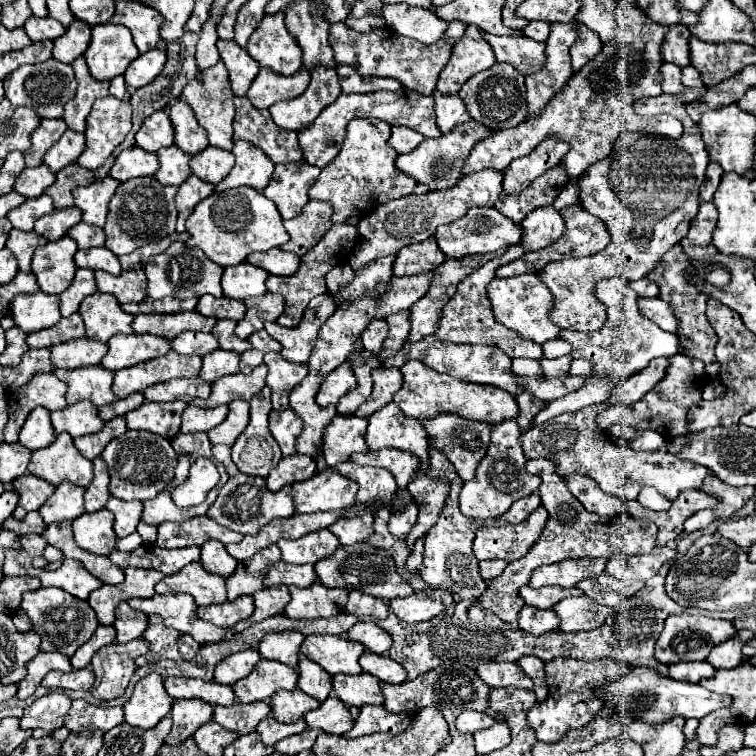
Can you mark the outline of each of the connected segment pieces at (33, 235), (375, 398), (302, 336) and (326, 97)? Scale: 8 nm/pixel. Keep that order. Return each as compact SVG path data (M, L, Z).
M10 230L10 236L8 236L8 250L16 256L18 260L18 268L22 272L30 272L30 260L32 260L32 254L38 246L46 244L48 240L44 240L36 230L30 230L30 232L20 232L20 230Z
M378 366L372 370L372 378L374 378L374 388L372 394L368 396L368 400L354 412L354 416L358 418L368 418L372 416L376 410L380 410L382 406L386 406L388 402L392 402L392 396L400 390L402 386L402 374L398 368L384 368Z
M330 294L316 296L304 310L304 316L298 326L294 328L284 328L276 322L268 322L264 328L266 332L276 338L282 344L282 356L290 362L306 364L310 360L314 342L318 338L318 332L322 324L332 316L336 310L336 302L332 300Z
M316 66L312 68L312 80L308 90L292 100L276 102L270 108L274 122L284 130L298 132L314 122L314 118L340 96L340 84L336 68Z

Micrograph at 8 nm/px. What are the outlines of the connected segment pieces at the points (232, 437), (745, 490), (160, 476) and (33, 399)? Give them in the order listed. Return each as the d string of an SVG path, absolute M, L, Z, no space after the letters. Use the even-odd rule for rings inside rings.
M236 400L228 404L230 412L226 416L226 420L212 428L208 432L208 438L212 444L226 444L232 446L236 442L236 438L244 432L244 428L248 426L248 412L250 412L250 404L244 400Z
M708 474L708 476L706 476L706 480L704 480L704 484L702 484L702 490L704 490L706 494L710 494L710 496L714 496L714 498L716 498L716 500L718 500L719 502L718 504L720 505L720 507L718 505L713 509L707 509L707 510L714 510L714 514L716 514L716 518L731 517L732 514L736 512L736 510L740 510L740 508L742 508L742 506L744 506L744 504L746 504L746 502L748 502L748 500L750 500L752 496L754 496L754 486L740 486L740 488L736 488L736 486L728 486L728 484L724 484L722 480L718 480L718 478L714 476L714 474Z
M128 430L120 438L114 438L102 452L102 458L108 464L110 472L110 494L120 500L150 500L156 498L174 478L178 466L178 456L168 438L162 438L154 432Z
M50 372L50 374L36 374L36 378L32 378L32 382L28 382L28 386L22 386L20 390L10 392L8 394L10 420L4 430L4 442L18 442L18 432L20 432L26 416L36 406L42 406L50 412L66 408L68 406L66 390L68 390L68 386Z

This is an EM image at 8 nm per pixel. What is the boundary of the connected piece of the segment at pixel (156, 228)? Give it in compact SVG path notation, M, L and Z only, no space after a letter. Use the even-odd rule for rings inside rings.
M154 176L122 182L114 198L110 200L108 222L104 226L106 248L112 250L116 256L132 254L136 248L146 246L150 242L158 242L164 236L172 234L178 218L178 212L174 206L176 192L178 192L176 186L164 186Z

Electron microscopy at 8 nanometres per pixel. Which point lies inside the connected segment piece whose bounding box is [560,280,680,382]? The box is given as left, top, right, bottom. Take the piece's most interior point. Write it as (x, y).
(626, 343)

